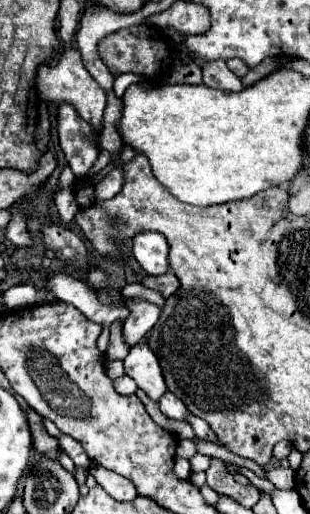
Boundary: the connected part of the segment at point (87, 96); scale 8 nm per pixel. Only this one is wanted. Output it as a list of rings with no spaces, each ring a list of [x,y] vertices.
[[[66,43],[64,53],[60,55],[58,63],[54,63],[54,67],[50,67],[50,65],[42,65],[40,67],[36,83],[38,83],[38,91],[40,91],[40,97],[42,97],[44,103],[52,103],[56,107],[58,107],[58,103],[74,103],[78,115],[84,121],[92,123],[96,133],[100,131],[100,127],[102,127],[102,113],[104,113],[104,107],[106,107],[106,93],[90,77],[90,73],[86,71],[78,49],[74,49],[70,43]]]

